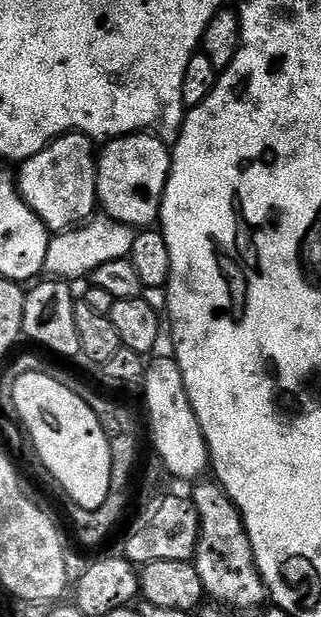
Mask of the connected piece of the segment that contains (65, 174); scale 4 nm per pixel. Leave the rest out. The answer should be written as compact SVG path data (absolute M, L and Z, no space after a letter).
M70 132L54 140L40 154L21 161L19 168L22 169L16 172L18 193L51 233L69 232L95 215L99 207L96 144L83 132Z

